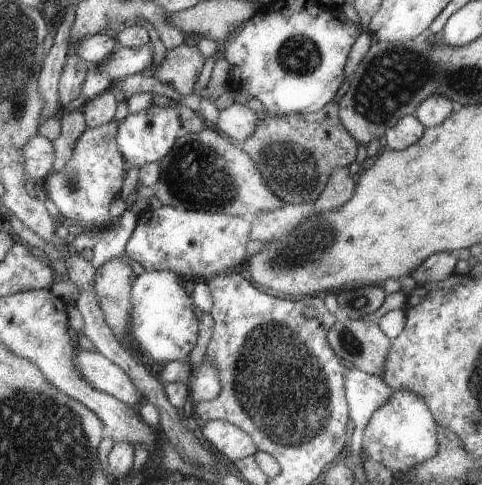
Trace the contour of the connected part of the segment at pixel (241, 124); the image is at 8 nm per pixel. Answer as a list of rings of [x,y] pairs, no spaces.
[[[234,103],[231,107],[220,111],[217,124],[213,127],[225,132],[238,143],[242,143],[253,135],[257,120],[255,110],[246,105]]]

